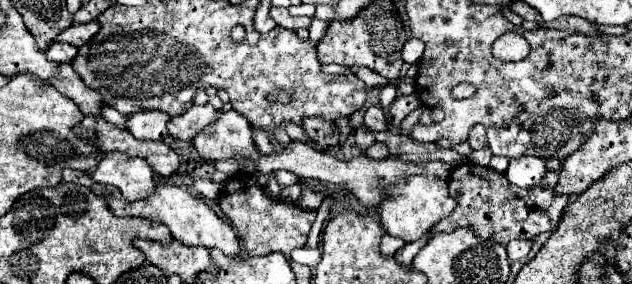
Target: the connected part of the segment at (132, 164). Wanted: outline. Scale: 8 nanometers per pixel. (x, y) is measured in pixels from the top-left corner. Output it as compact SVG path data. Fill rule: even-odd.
M102 152L90 178L116 186L126 200L140 200L154 192L154 170L150 164L140 156L126 156L126 152Z

